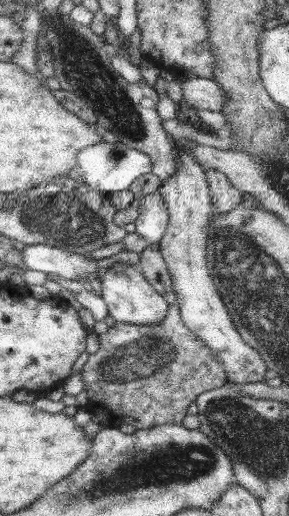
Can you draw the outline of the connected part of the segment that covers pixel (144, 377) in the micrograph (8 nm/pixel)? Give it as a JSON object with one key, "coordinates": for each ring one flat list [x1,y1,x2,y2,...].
{"coordinates":[[170,304,168,309,168,314,166,318,157,325,131,325,124,324,121,322,117,322,116,325,108,330,107,333,100,334,100,348,94,354,92,354,84,367,82,368,82,377,83,377,83,391,86,391,88,394,89,404,92,407,91,413,94,415,94,419,90,420,90,422,86,423,83,427,84,433,86,433,86,439,92,439,98,431,102,431,105,427,118,428,121,424,129,423,133,425,137,430,142,430,158,425,182,425,182,420,188,412,188,406,195,401,195,399,205,391,210,391,212,389,216,389,218,387,222,387,222,385,226,385,227,377,226,373,224,373,224,367,222,367,222,363,214,357,214,351,210,349,210,347,206,347,204,342,198,339,198,335,192,333,190,329,185,327,185,324,182,322,180,316,180,310,178,305]]}

